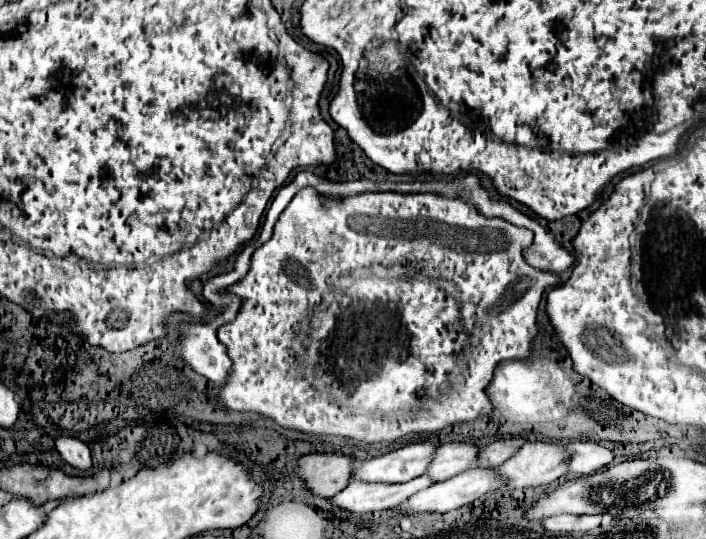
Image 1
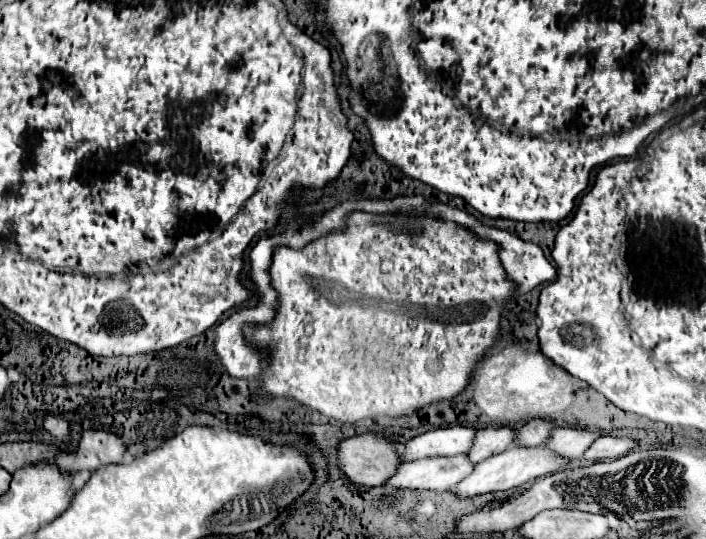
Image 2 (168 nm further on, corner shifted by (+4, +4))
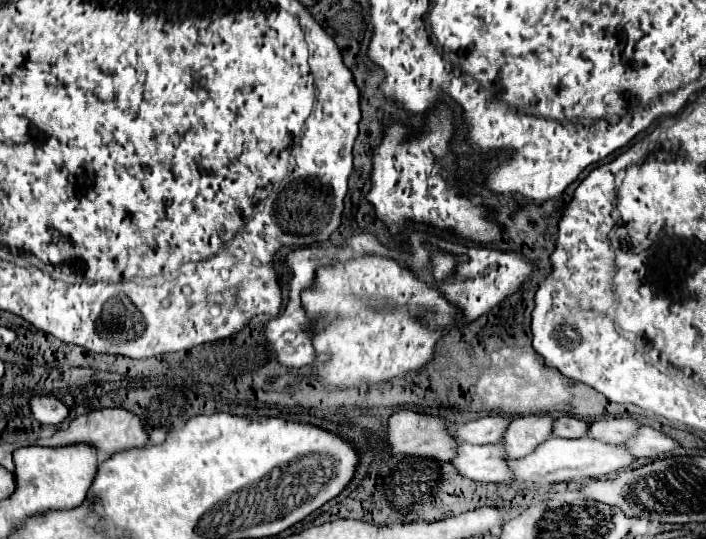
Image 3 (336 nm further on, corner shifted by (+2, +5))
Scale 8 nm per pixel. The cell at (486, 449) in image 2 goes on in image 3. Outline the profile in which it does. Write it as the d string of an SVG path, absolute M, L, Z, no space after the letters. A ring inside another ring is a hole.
M525 415L515 417L503 439L499 441L507 459L517 459L527 453L531 453L539 443L551 437L553 429L553 417L551 415Z

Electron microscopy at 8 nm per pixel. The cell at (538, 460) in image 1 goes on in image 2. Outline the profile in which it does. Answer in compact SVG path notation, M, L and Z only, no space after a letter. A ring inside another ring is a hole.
M555 428L547 448L553 448L557 454L565 454L569 460L581 458L585 450L599 438L599 432L583 430L583 428Z

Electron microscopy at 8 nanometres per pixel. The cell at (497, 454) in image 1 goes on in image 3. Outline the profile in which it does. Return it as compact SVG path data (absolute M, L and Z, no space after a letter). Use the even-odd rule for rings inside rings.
M565 415L565 417L559 417L555 421L553 435L555 437L565 437L565 439L577 439L577 437L583 437L587 433L587 429L589 429L587 421Z

